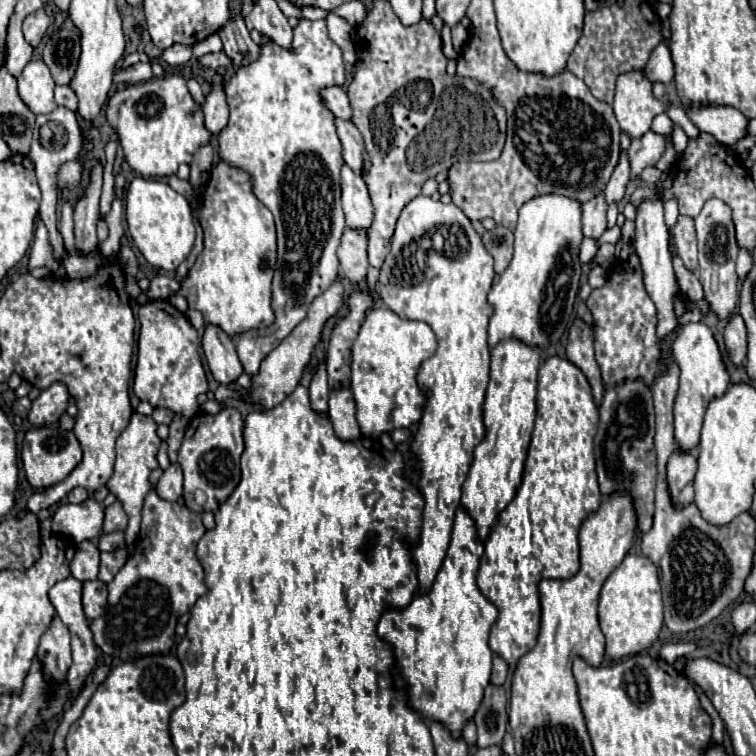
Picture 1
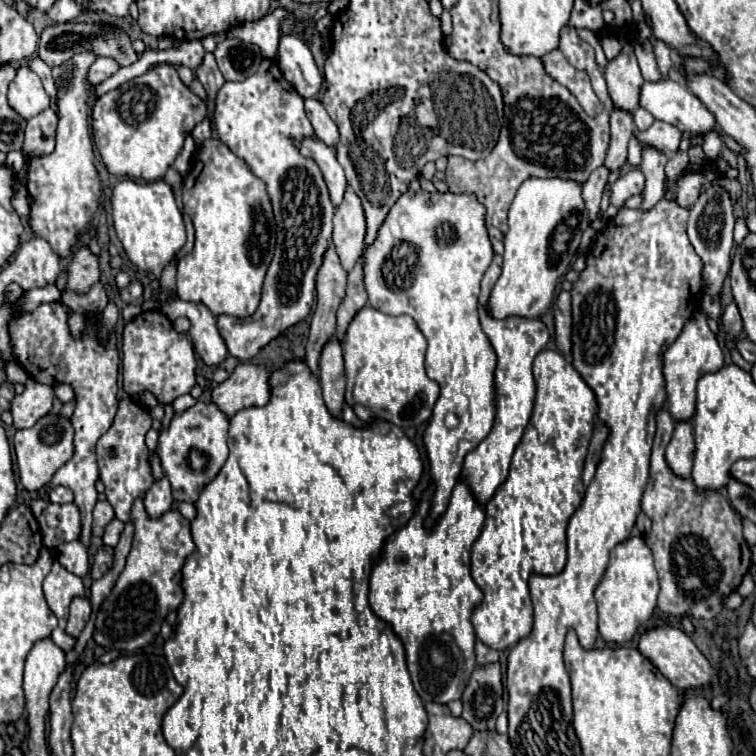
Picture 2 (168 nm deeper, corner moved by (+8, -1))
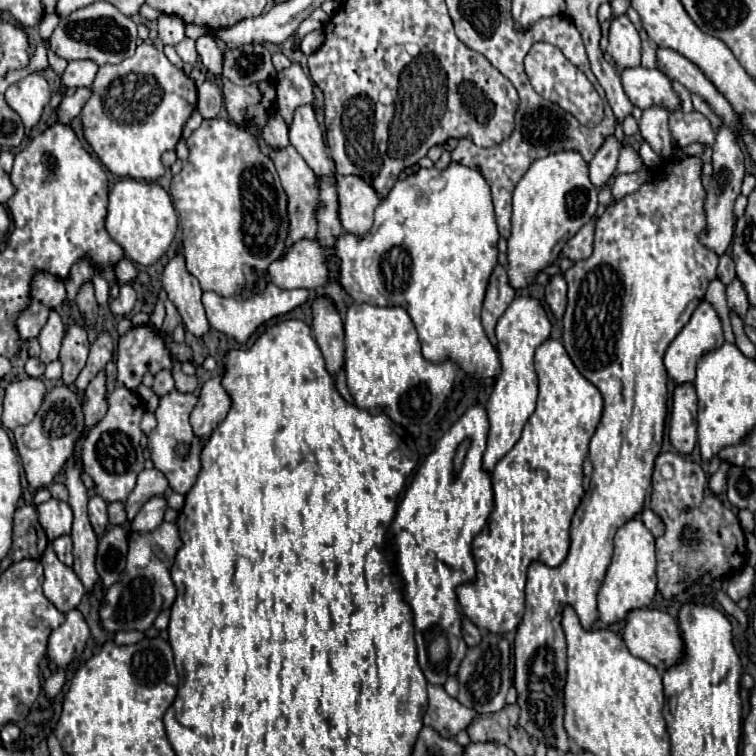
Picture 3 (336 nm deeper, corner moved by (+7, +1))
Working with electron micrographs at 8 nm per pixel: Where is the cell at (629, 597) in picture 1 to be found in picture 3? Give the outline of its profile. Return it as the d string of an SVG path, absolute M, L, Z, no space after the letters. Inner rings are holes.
M640 518L626 522L616 532L612 564L610 564L606 578L602 582L602 588L598 592L598 612L600 612L600 620L606 626L624 622L624 618L632 610L646 608L654 600L654 596L656 596L656 554L654 552L656 552L654 536L642 524Z

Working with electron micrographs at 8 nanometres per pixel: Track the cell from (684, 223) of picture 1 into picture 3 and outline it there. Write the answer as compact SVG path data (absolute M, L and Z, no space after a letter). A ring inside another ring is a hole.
M696 156L670 162L662 172L662 182L646 182L638 192L622 198L618 206L608 206L604 216L596 222L592 256L576 262L568 272L564 272L564 280L568 282L568 308L562 320L562 344L580 374L584 374L584 378L602 392L604 412L600 426L590 440L594 474L590 490L584 494L572 518L568 556L552 570L540 570L538 562L528 568L526 612L514 640L514 686L520 706L518 726L526 730L532 744L552 746L562 754L570 752L570 738L564 730L566 640L564 634L560 634L560 618L564 608L572 606L584 630L592 630L598 620L596 594L610 566L614 548L612 538L618 528L642 512L654 460L662 446L668 396L668 374L662 364L664 352L702 302L710 280L716 278L718 256L698 242L698 232L704 228L704 188L700 182L700 168L702 160Z

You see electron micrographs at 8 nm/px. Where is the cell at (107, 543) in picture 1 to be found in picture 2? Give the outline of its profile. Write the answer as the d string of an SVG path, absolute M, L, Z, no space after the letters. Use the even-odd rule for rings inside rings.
M113 518L113 520L111 520L111 524L107 524L107 528L105 528L103 542L105 542L107 546L115 546L115 544L117 544L117 540L119 540L121 530L123 530L123 522L121 522L121 520L117 520L117 518Z

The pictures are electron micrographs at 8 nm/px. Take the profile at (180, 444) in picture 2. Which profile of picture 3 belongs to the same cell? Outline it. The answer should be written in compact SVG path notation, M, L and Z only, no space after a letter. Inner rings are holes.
M176 390L160 398L160 406L156 410L158 426L148 434L148 448L152 452L152 462L168 478L170 490L178 494L188 494L188 490L196 484L196 478L202 468L200 454L206 444L206 438L196 436L190 426L190 414L196 402L198 398L194 394L180 394Z

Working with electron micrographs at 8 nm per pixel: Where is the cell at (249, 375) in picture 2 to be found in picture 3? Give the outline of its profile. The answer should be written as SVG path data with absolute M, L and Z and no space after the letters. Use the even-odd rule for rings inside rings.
M214 376L204 382L200 390L200 400L190 416L190 424L198 436L208 436L230 412L232 400L222 386L222 376Z

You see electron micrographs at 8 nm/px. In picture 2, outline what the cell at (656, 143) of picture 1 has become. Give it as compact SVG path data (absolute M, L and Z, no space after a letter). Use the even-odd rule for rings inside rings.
M655 120L651 128L647 128L645 132L635 132L641 146L653 146L657 148L659 152L663 154L675 154L679 144L681 144L681 138L683 138L683 132L679 128L675 128L673 124L663 124L661 120Z

